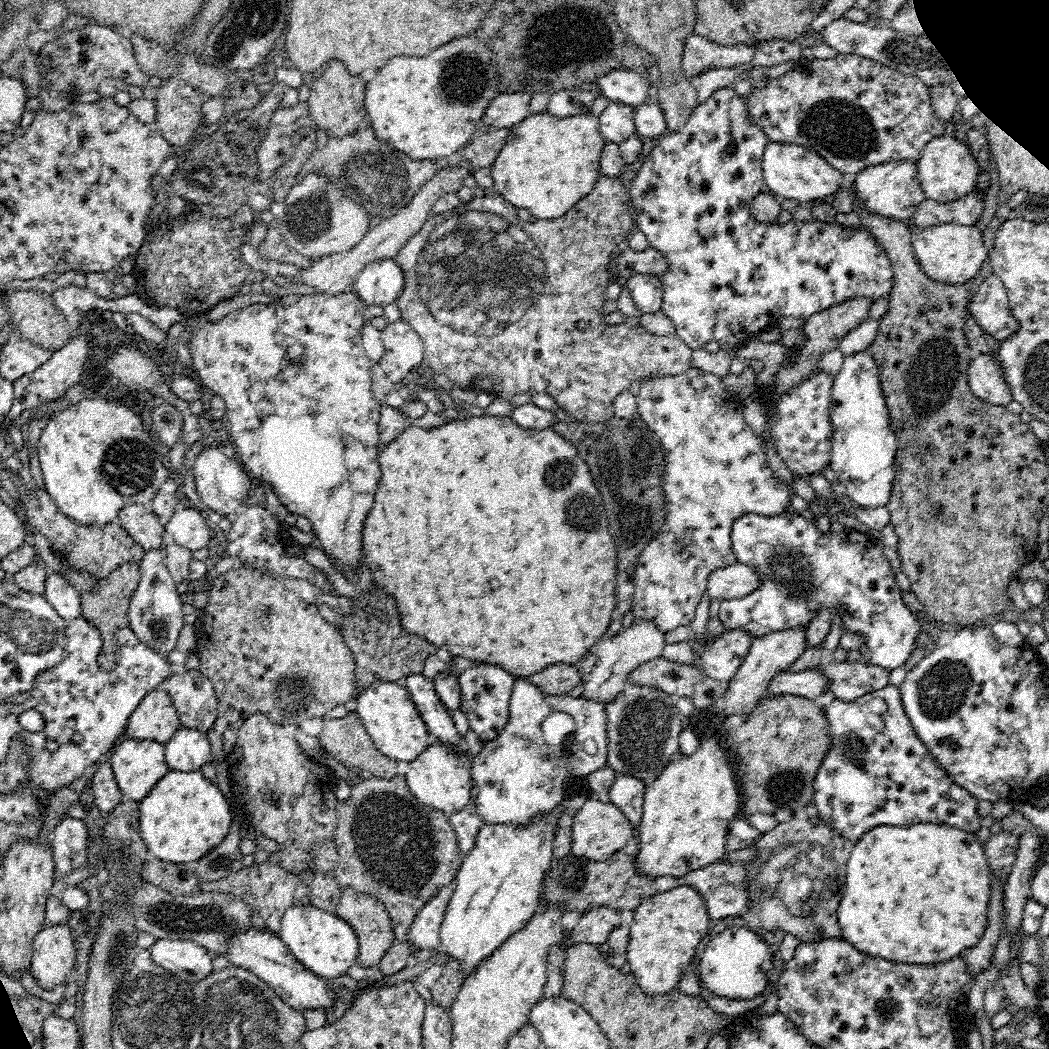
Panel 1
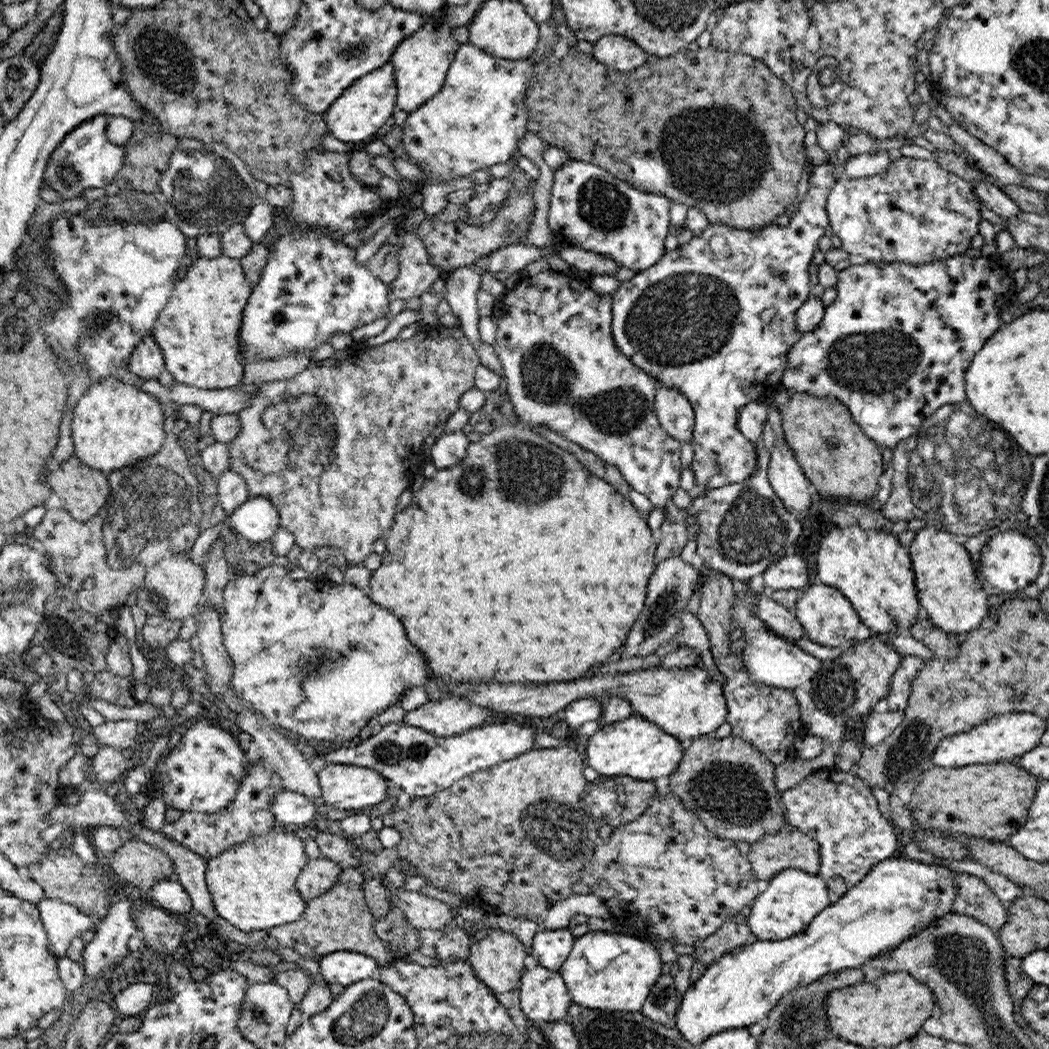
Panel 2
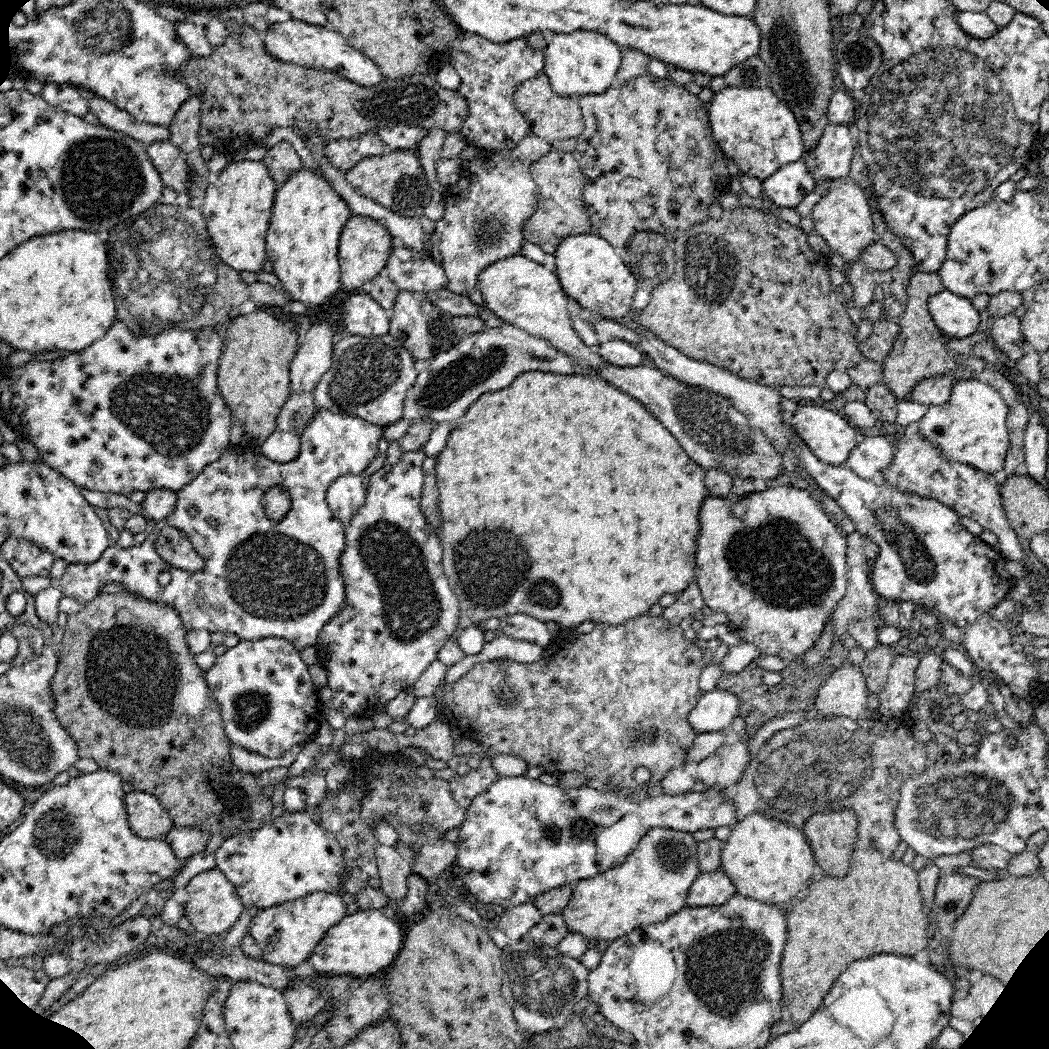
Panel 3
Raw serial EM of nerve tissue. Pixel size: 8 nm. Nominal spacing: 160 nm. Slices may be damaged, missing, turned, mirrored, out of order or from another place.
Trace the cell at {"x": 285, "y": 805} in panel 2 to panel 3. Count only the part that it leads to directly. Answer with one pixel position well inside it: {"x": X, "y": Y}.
{"x": 870, "y": 455}

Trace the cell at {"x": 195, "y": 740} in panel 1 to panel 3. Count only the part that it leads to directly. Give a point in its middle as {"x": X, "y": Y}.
{"x": 789, "y": 184}

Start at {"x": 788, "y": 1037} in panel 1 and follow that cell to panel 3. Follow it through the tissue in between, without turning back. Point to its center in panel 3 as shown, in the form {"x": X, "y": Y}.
{"x": 113, "y": 42}

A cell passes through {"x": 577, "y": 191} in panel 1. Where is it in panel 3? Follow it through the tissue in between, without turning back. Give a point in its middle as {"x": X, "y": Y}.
{"x": 650, "y": 883}

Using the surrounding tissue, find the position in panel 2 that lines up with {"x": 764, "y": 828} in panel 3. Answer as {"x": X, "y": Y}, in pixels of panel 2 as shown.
{"x": 144, "y": 457}

